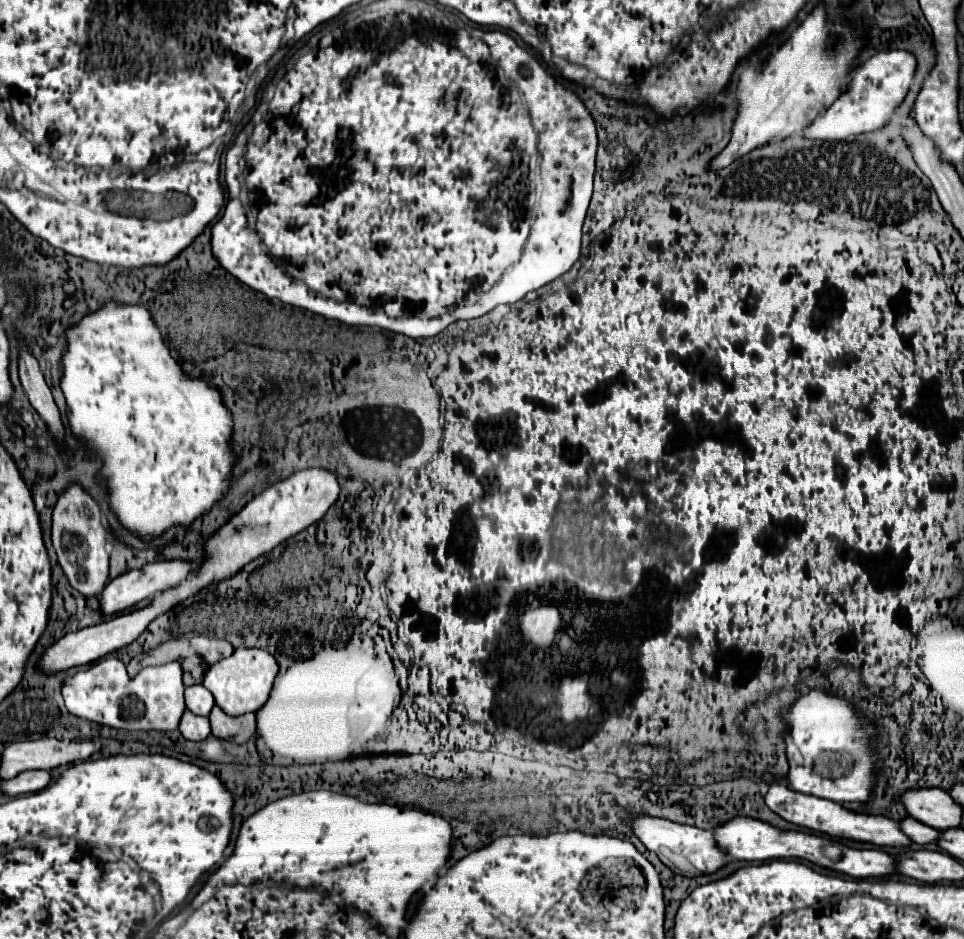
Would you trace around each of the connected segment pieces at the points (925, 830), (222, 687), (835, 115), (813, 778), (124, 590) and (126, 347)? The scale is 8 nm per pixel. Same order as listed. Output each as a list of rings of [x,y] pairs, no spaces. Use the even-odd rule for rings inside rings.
[[[903,816],[903,818],[899,818],[897,824],[899,824],[899,828],[903,828],[903,832],[907,832],[907,836],[911,836],[911,840],[917,842],[917,844],[935,842],[937,836],[939,836],[939,832],[937,832],[935,828],[923,824],[923,822],[919,822],[919,820],[911,818],[911,816]]]
[[[237,648],[231,656],[219,660],[207,670],[203,686],[211,690],[217,706],[221,706],[223,712],[231,716],[239,716],[245,712],[257,712],[267,702],[277,672],[279,672],[279,664],[275,656],[271,656],[267,650]]]
[[[903,50],[879,52],[871,56],[849,80],[849,88],[829,106],[823,108],[803,130],[803,138],[811,140],[843,140],[849,136],[857,136],[863,132],[871,132],[881,128],[895,106],[905,98],[915,72],[915,56]]]
[[[811,690],[809,694],[797,698],[789,710],[783,710],[783,716],[787,720],[787,784],[791,790],[829,798],[839,804],[867,802],[871,798],[875,768],[871,756],[871,736],[877,732],[852,702],[835,694]]]
[[[171,560],[171,562],[153,562],[153,564],[145,564],[141,570],[129,570],[117,578],[113,578],[103,592],[99,594],[99,614],[101,616],[109,616],[109,614],[119,614],[125,612],[127,608],[135,606],[141,600],[149,600],[153,598],[157,592],[175,586],[177,582],[181,582],[183,578],[187,578],[191,572],[191,566],[185,560]]]
[[[105,304],[103,310],[83,318],[75,328],[69,330],[67,334],[69,338],[69,348],[63,356],[63,380],[61,380],[61,390],[65,394],[67,406],[69,406],[69,424],[71,430],[89,440],[89,448],[103,460],[103,470],[101,476],[107,480],[111,496],[111,508],[113,512],[119,516],[119,522],[123,526],[127,526],[129,530],[133,530],[135,534],[139,534],[139,538],[143,538],[145,542],[151,542],[153,538],[159,538],[169,526],[181,524],[181,526],[189,526],[197,516],[205,514],[211,510],[211,506],[223,496],[223,492],[229,486],[229,472],[233,462],[237,460],[235,454],[231,454],[229,450],[229,438],[231,438],[231,416],[227,412],[227,408],[221,402],[221,394],[217,388],[213,388],[211,384],[203,382],[203,380],[191,380],[189,376],[185,376],[179,368],[179,364],[171,358],[169,348],[165,346],[157,326],[153,324],[151,314],[143,308],[143,306],[119,306],[119,304]]]

